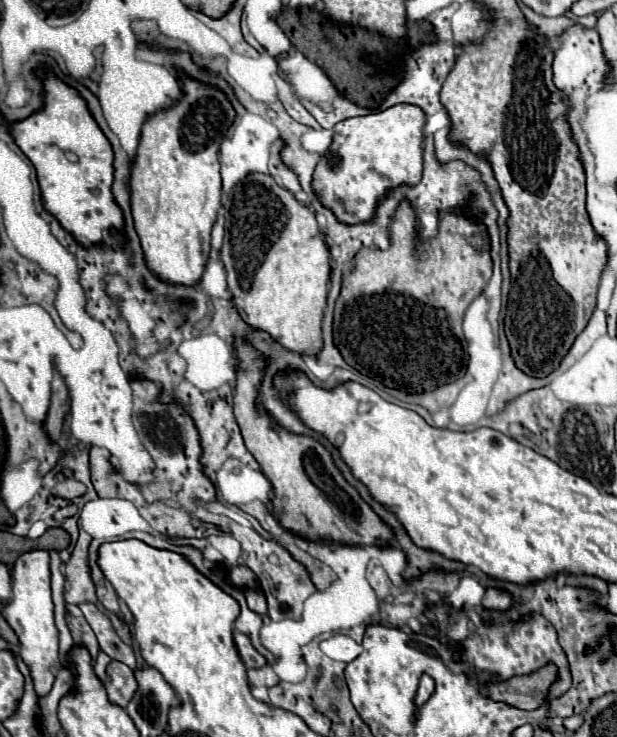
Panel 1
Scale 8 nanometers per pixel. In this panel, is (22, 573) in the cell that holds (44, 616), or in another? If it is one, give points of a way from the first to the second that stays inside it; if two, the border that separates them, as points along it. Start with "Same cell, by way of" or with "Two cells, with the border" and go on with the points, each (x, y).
Same cell, by way of (35, 599)

